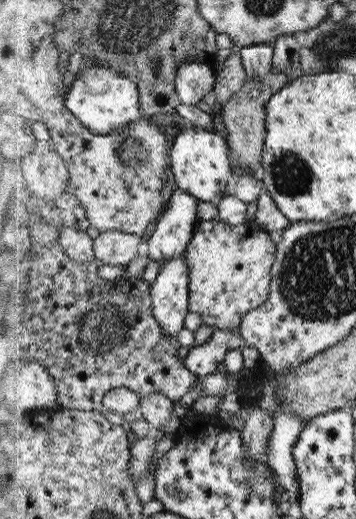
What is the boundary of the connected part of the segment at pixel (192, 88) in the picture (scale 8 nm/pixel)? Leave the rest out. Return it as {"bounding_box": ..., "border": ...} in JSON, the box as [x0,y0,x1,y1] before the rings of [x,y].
{"bounding_box":[176,63,218,105],"border":[[[185,63],[177,73],[176,91],[181,103],[196,105],[215,90],[218,71],[206,64]]]}

